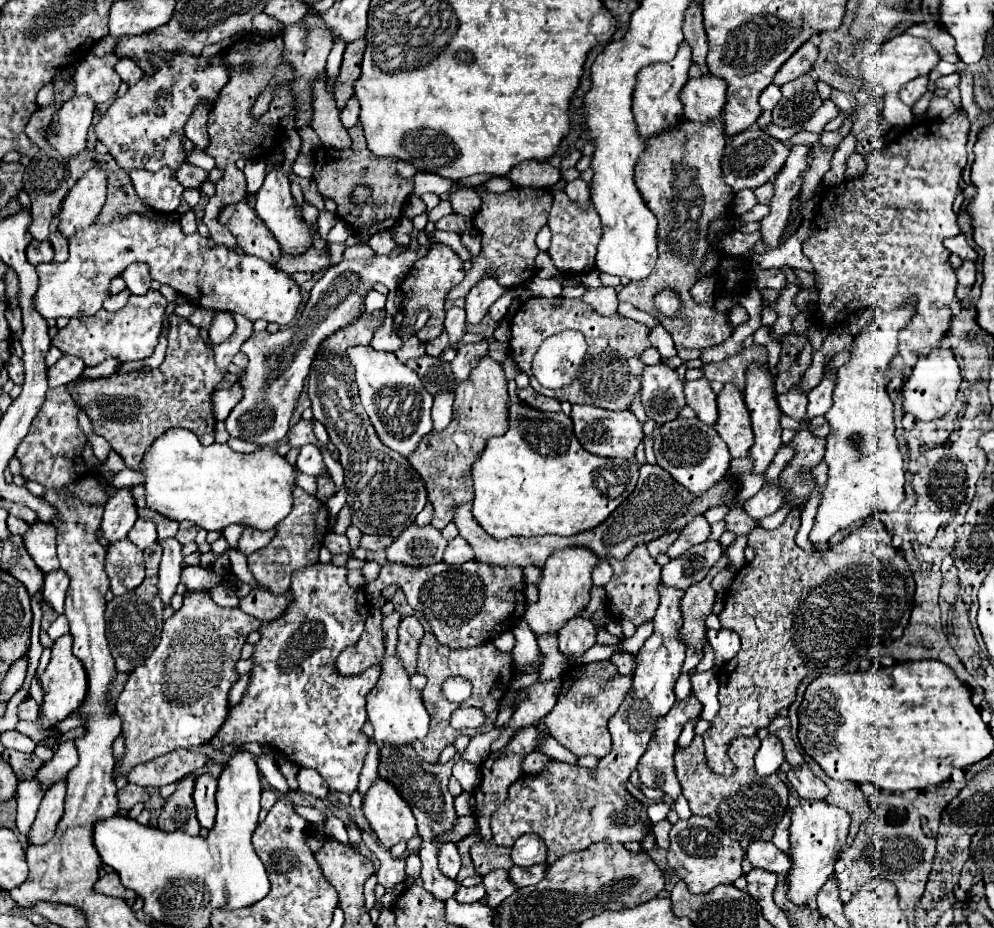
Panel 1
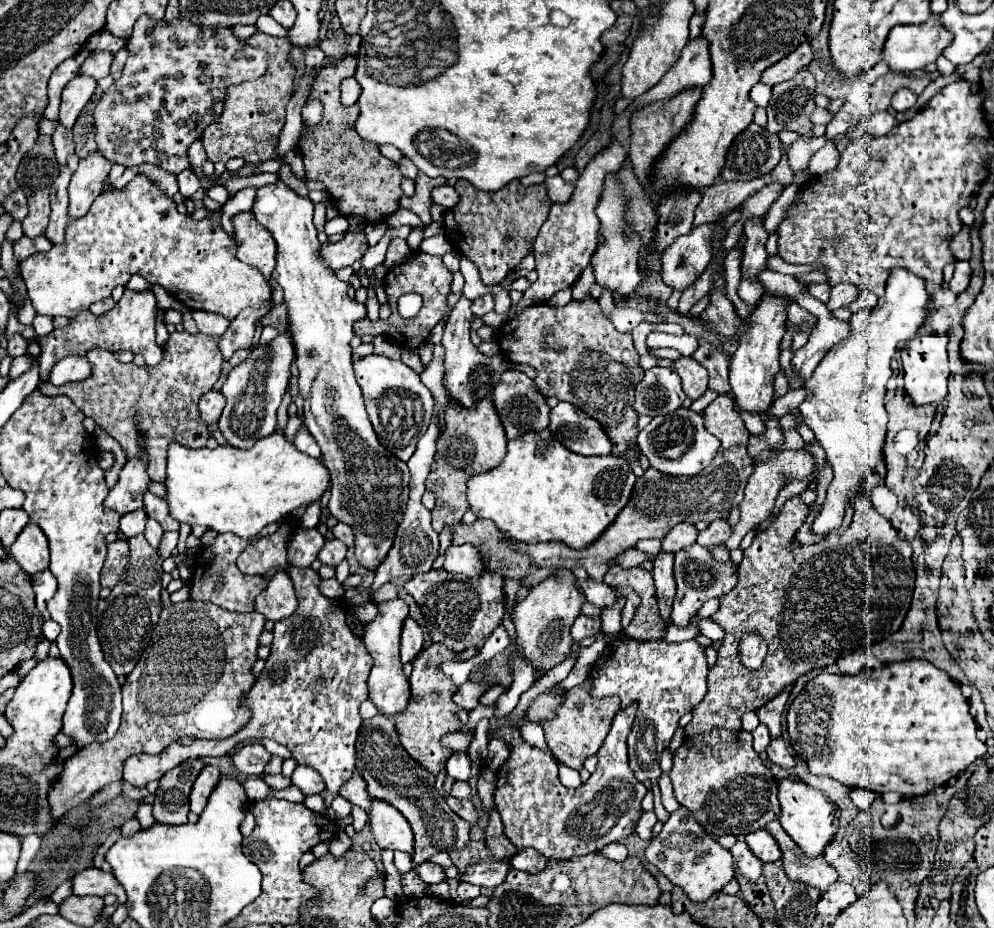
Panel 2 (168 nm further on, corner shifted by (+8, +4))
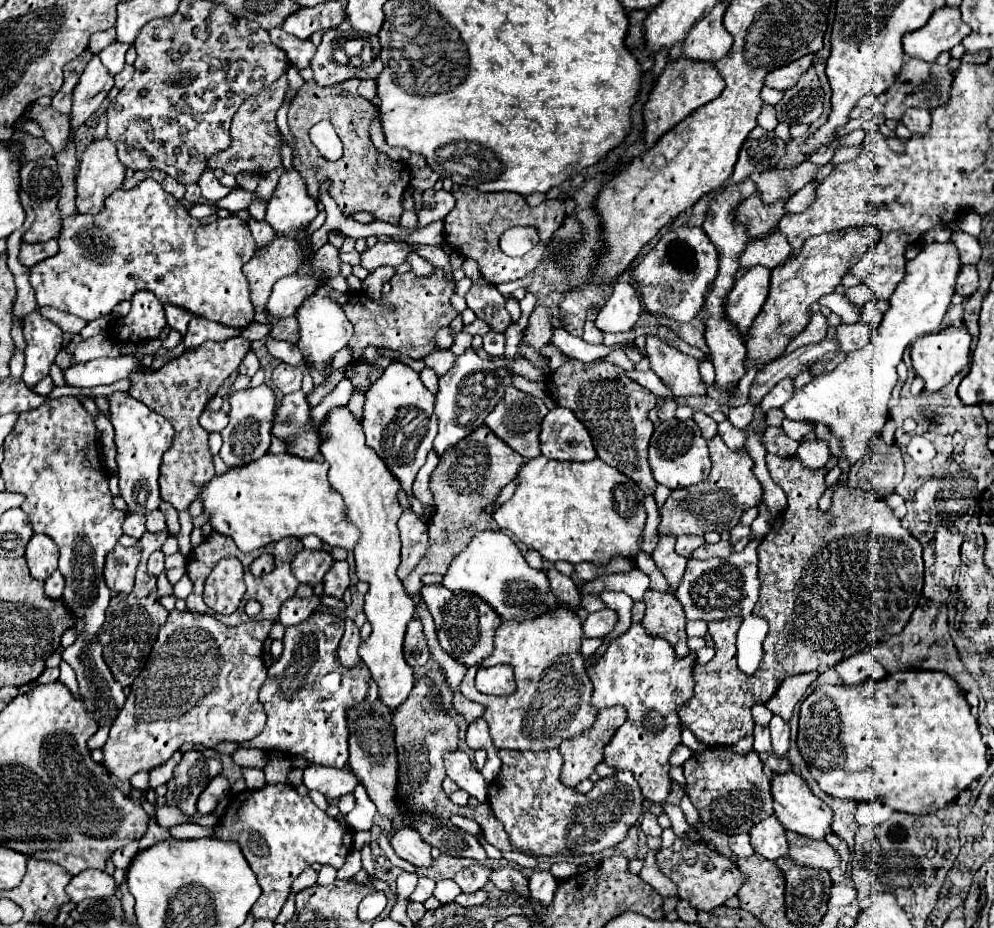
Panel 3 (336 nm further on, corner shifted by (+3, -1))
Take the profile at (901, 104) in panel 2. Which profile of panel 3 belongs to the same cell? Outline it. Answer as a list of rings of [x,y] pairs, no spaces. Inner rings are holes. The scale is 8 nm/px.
[[[907,109],[905,111],[905,117],[903,117],[903,123],[907,125],[907,129],[911,133],[919,133],[919,135],[925,135],[927,129],[929,129],[929,123],[931,123],[931,115],[927,109]]]

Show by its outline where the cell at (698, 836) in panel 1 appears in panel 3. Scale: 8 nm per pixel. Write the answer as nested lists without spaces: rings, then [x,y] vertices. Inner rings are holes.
[[[687,835],[675,837],[675,843],[667,849],[659,849],[655,853],[655,859],[659,871],[677,885],[679,899],[689,901],[695,909],[713,911],[729,897],[733,897],[743,883],[743,873],[737,869],[737,865],[733,865],[733,861],[709,849],[703,841],[691,841]]]

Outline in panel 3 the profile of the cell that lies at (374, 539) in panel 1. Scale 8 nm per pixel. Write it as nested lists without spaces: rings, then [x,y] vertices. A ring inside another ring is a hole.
[[[265,453],[265,457],[259,457],[241,469],[227,469],[223,475],[213,475],[199,493],[203,513],[209,515],[211,527],[221,535],[231,537],[243,553],[283,537],[301,539],[309,533],[331,547],[351,551],[359,539],[359,531],[345,521],[343,499],[329,485],[327,469],[329,465],[325,461],[305,461],[289,453]]]

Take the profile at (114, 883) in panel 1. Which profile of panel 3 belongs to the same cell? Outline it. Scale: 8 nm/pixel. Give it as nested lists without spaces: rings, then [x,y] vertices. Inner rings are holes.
[[[89,869],[75,875],[67,885],[67,895],[75,903],[87,897],[109,897],[115,895],[115,891],[117,891],[115,879],[105,871],[97,871],[97,869]]]

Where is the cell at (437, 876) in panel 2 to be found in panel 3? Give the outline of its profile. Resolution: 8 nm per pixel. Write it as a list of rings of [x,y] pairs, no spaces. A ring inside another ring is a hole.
[[[419,877],[419,883],[417,883],[415,891],[411,893],[411,901],[421,901],[421,903],[423,903],[427,897],[431,897],[433,889],[435,889],[435,881],[433,881],[433,879],[429,879],[429,877]]]

